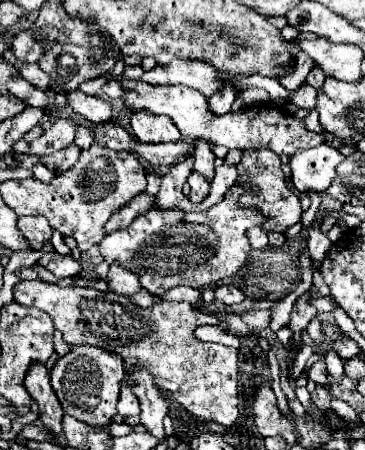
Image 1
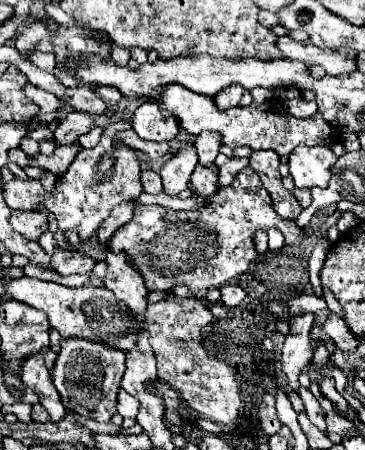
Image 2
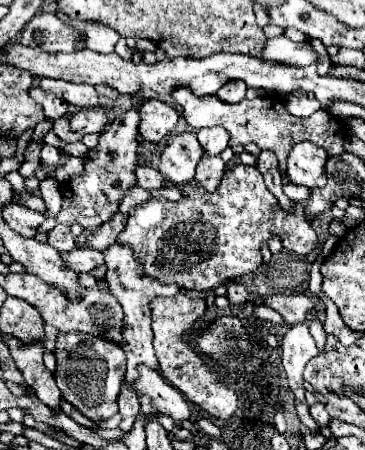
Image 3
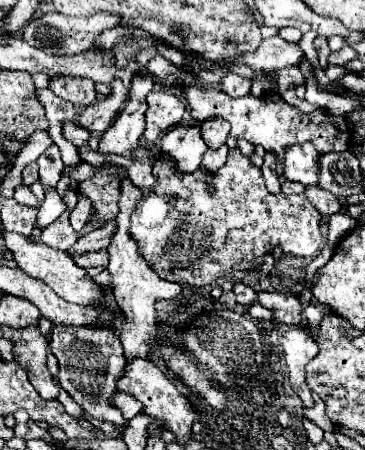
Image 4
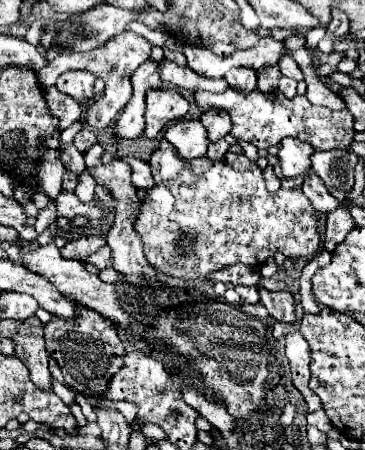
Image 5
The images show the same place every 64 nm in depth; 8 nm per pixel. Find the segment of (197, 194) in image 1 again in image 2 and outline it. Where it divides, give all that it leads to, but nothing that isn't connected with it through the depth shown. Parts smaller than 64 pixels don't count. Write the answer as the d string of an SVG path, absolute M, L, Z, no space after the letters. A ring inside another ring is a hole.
M198 164L196 170L194 170L194 174L192 174L190 186L192 186L192 188L196 190L196 194L200 194L200 196L214 194L216 188L218 188L218 166L216 166L216 164L210 164L210 166Z

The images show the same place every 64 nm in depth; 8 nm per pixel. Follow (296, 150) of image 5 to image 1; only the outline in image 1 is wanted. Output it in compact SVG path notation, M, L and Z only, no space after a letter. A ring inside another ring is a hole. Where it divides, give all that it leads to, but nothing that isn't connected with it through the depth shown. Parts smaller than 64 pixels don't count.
M320 144L316 148L306 148L290 156L292 182L296 190L320 190L324 192L334 180L336 166L344 160L344 156L332 148L330 144Z

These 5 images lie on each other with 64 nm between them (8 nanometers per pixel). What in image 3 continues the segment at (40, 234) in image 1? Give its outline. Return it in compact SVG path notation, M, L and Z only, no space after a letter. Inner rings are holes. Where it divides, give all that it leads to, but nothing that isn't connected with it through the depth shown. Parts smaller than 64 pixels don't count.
M8 202L2 208L2 218L14 232L18 232L20 236L26 236L26 238L34 238L36 228L44 222L44 216L38 210L30 210L16 202L14 204Z

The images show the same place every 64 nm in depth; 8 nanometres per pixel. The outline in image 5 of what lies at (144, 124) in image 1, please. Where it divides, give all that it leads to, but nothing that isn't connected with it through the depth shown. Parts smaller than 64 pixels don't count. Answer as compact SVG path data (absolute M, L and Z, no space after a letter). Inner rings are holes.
M150 88L146 94L146 130L148 138L156 138L172 120L188 112L188 100L176 90Z

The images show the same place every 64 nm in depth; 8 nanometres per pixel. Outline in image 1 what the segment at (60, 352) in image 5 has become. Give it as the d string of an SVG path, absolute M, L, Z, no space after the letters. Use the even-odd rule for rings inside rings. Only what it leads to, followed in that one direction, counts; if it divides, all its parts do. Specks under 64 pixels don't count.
M88 344L72 346L70 352L58 358L54 368L50 370L52 388L58 400L62 402L64 412L94 426L110 424L112 416L116 414L116 402L118 402L122 378L124 378L122 358L118 354Z

